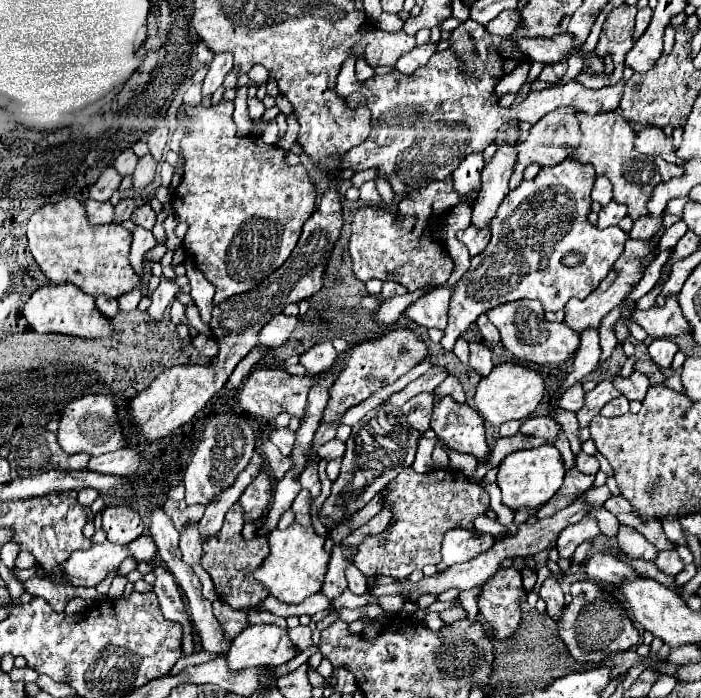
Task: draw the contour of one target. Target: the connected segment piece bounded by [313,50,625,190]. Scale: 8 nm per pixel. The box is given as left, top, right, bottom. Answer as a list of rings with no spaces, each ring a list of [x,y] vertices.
[[[443,50],[433,54],[433,58],[425,66],[417,68],[411,76],[393,70],[385,76],[373,76],[361,84],[369,88],[375,98],[369,100],[361,92],[353,92],[345,98],[345,102],[347,108],[369,108],[371,134],[363,144],[351,148],[347,154],[329,156],[319,164],[313,164],[313,168],[317,172],[325,172],[329,168],[351,168],[353,172],[377,168],[377,178],[389,180],[391,176],[397,176],[403,178],[403,184],[409,190],[413,190],[425,188],[433,180],[445,180],[447,176],[451,176],[467,154],[483,152],[491,142],[495,142],[497,130],[505,122],[525,120],[529,124],[535,124],[545,114],[561,106],[573,106],[575,110],[583,110],[587,114],[615,110],[619,106],[625,82],[621,80],[615,86],[589,90],[573,80],[565,86],[531,92],[521,104],[501,108],[493,92],[497,80],[493,80],[493,76],[483,76],[481,80],[463,76],[461,62],[455,58],[455,54],[451,50]]]

